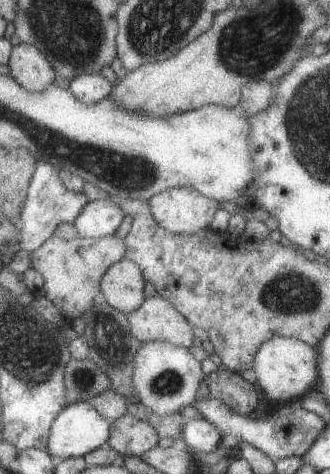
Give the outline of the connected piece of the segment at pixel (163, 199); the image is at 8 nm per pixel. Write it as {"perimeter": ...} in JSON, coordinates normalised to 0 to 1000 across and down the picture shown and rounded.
{"perimeter":[[[585,395],[500,399],[448,418],[445,424],[461,458],[473,462],[476,473],[488,473],[515,492],[542,494],[591,494],[609,483],[627,481],[633,466],[664,439],[664,428],[655,422],[621,416]]]}

